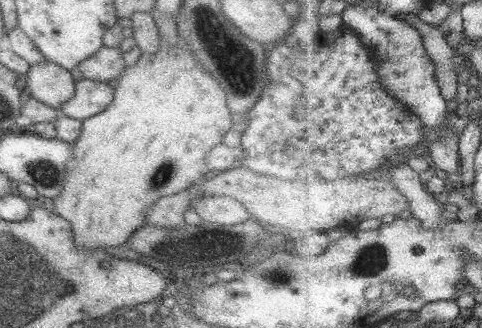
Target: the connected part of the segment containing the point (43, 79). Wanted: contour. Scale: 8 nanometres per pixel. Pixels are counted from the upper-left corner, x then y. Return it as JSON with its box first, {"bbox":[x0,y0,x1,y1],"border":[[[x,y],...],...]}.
{"bbox":[26,61,76,110],"border":[[[49,61],[30,66],[29,68],[29,72],[27,73],[29,77],[27,77],[26,97],[33,97],[41,104],[57,110],[60,110],[69,99],[74,97],[76,81],[73,75],[71,75],[70,70]]]}

